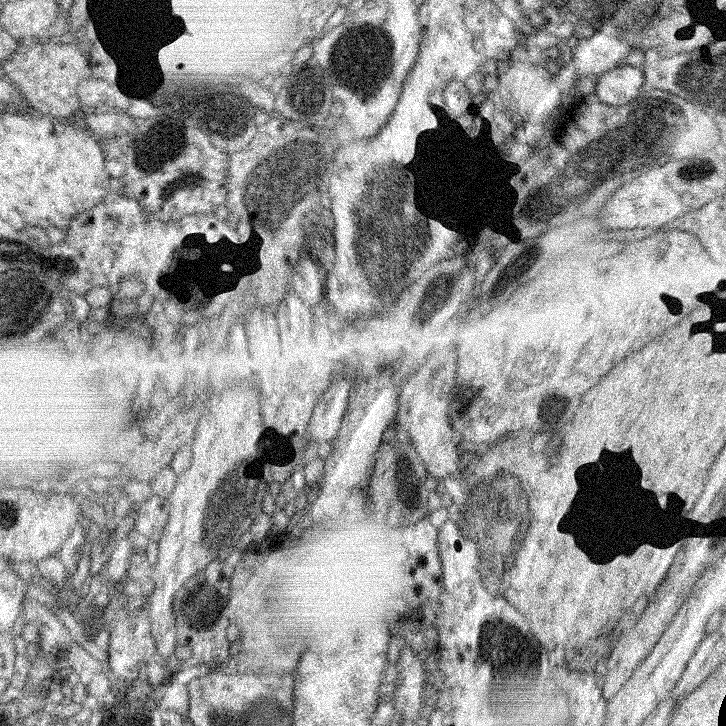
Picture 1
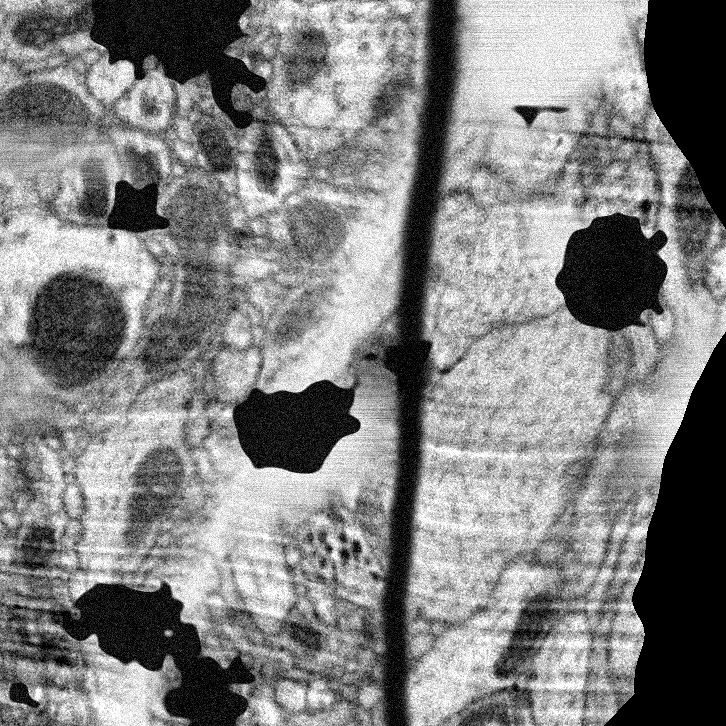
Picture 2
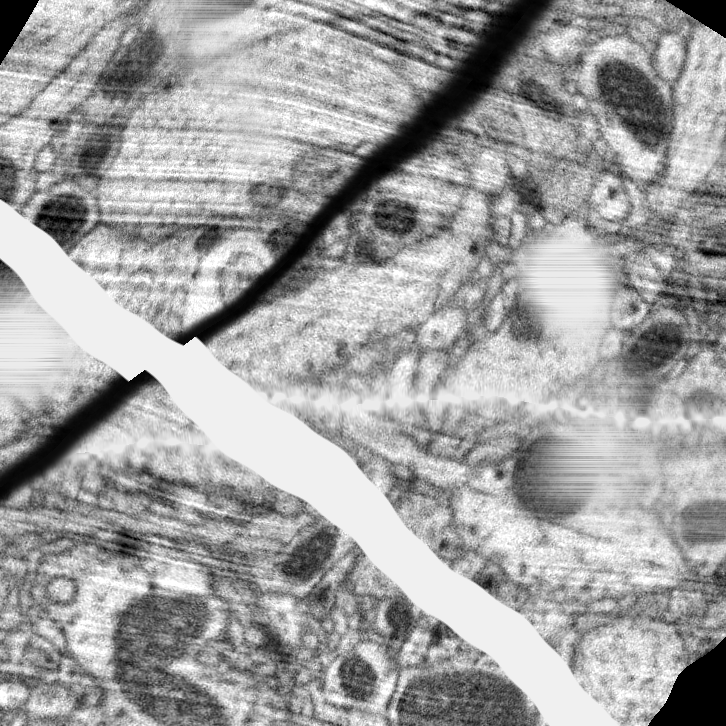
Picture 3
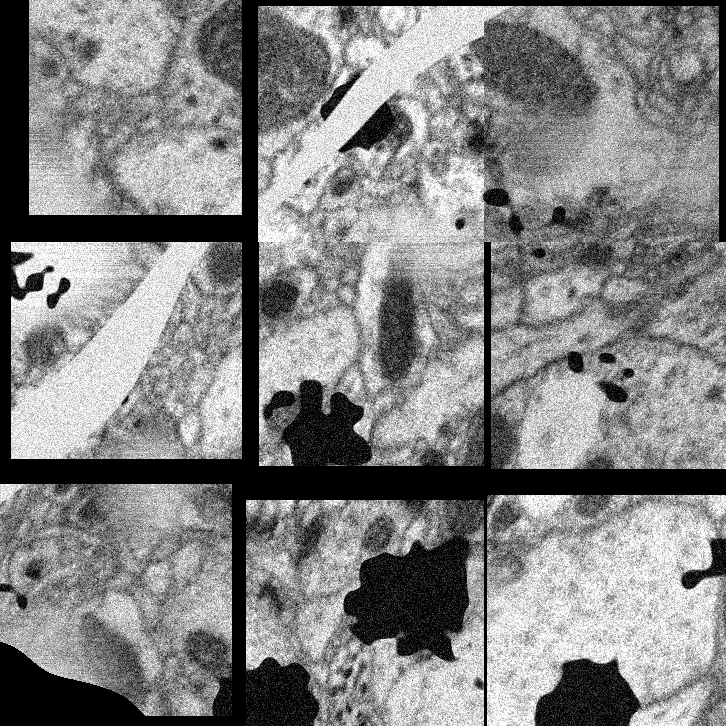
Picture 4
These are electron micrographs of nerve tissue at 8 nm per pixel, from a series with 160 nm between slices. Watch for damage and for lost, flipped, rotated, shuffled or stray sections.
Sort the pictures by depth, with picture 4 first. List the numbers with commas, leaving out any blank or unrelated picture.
4, 3, 2, 1

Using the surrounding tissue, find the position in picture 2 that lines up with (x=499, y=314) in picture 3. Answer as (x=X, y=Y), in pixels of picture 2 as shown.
(x=199, y=444)

